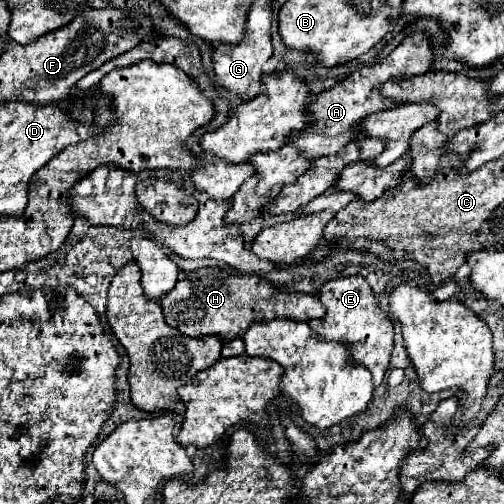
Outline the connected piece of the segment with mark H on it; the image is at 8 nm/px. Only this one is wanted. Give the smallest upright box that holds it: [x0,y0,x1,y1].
[160,267,326,341]

